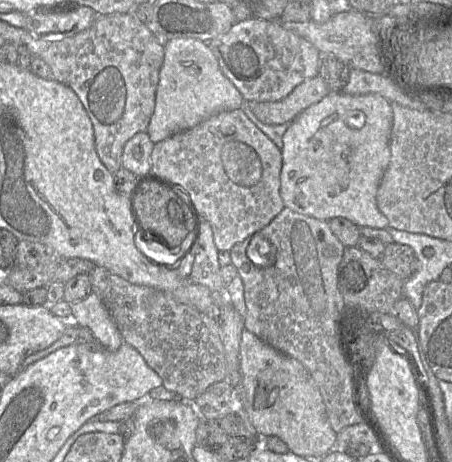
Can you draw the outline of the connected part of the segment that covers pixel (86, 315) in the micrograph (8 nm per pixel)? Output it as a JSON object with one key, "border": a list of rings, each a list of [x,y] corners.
{"border":[[[91,292],[86,298],[71,305],[71,321],[88,328],[98,343],[108,351],[117,351],[123,338],[108,309],[100,298]]]}

